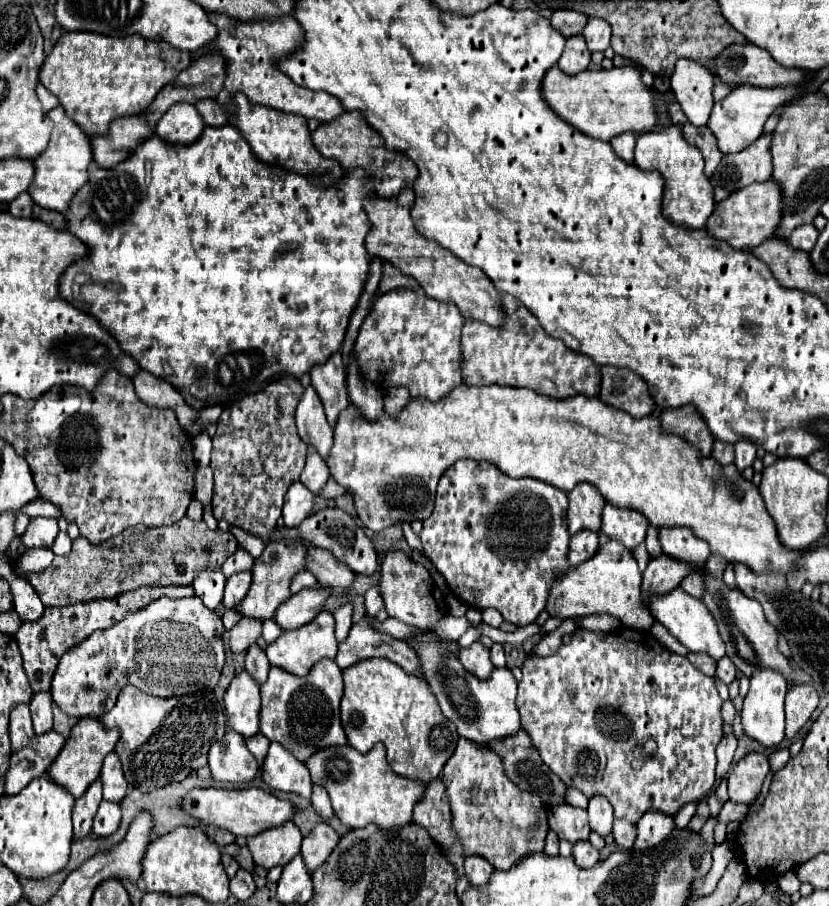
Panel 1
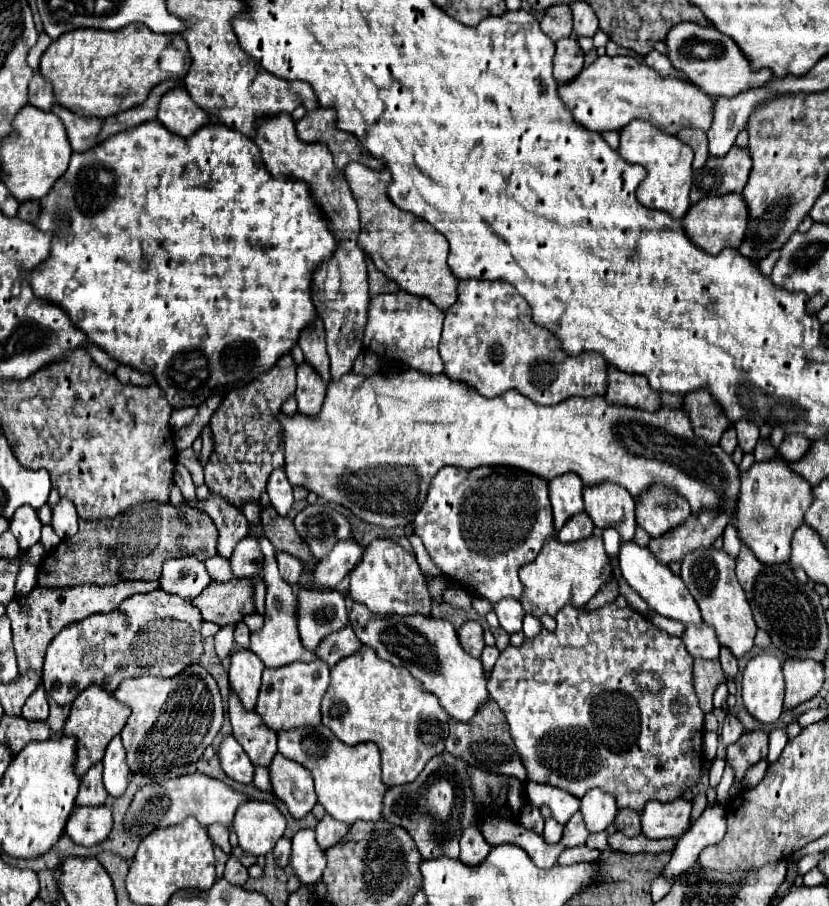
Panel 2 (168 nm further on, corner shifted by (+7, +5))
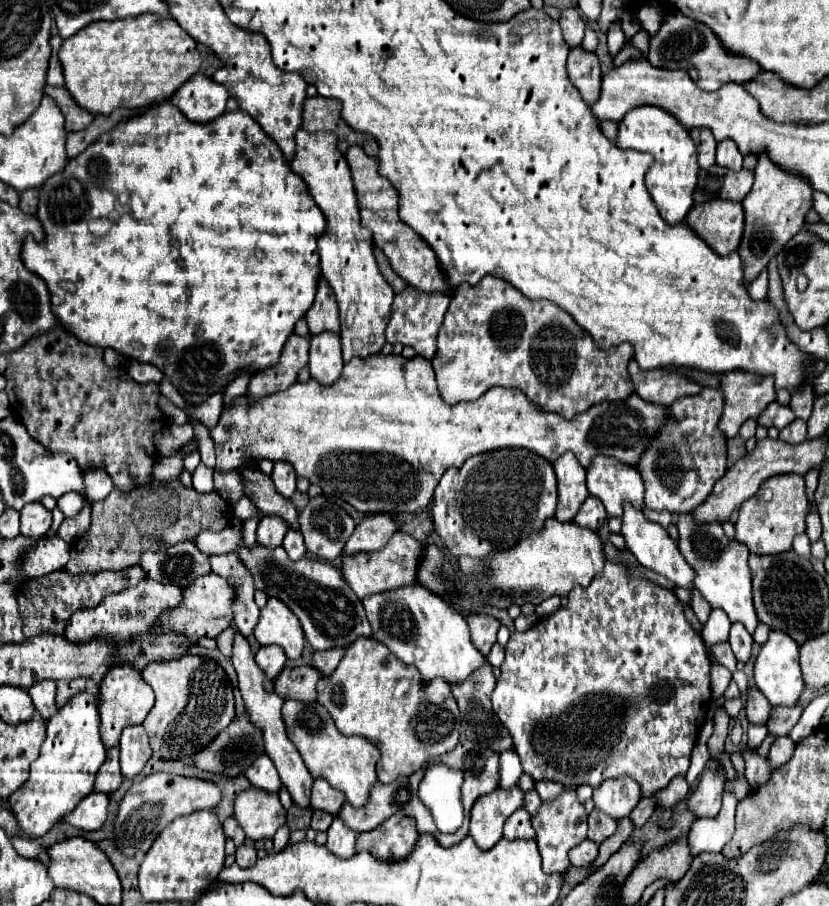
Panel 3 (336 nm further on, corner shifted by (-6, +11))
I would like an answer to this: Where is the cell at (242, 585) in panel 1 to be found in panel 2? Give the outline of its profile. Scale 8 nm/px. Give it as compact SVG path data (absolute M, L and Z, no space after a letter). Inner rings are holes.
M248 535L236 545L236 549L230 557L230 567L232 567L234 577L250 577L262 569L262 561L264 561L264 555L262 555L256 539L252 535Z

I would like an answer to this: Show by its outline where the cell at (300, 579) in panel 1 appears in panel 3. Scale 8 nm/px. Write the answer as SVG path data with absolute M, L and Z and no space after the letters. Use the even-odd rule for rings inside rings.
M289 529L287 531L287 535L285 535L285 539L283 539L283 547L285 547L285 551L287 551L287 555L291 557L291 559L299 559L299 557L303 557L303 553L307 553L307 549L305 549L305 543L303 543L303 535L299 533L299 531L295 531L295 529Z

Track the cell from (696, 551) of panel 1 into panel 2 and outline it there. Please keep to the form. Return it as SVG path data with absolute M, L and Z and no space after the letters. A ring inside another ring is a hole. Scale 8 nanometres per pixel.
M652 487L636 503L636 523L650 537L662 537L690 517L690 507L672 489Z

